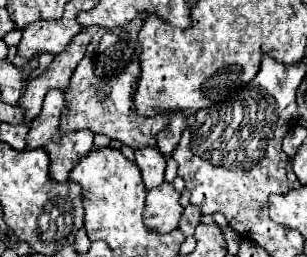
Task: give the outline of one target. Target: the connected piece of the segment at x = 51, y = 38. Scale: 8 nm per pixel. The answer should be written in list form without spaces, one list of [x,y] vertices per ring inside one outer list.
[[[73,16],[61,18],[61,22],[35,22],[27,26],[23,38],[17,46],[17,54],[25,60],[31,60],[39,52],[59,54],[67,48],[71,38],[81,30]]]

